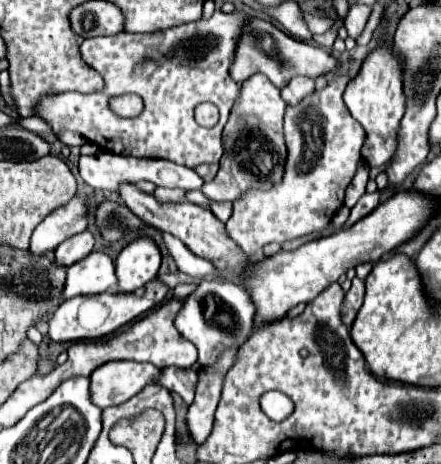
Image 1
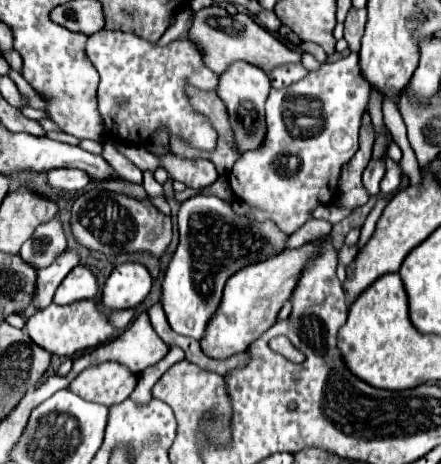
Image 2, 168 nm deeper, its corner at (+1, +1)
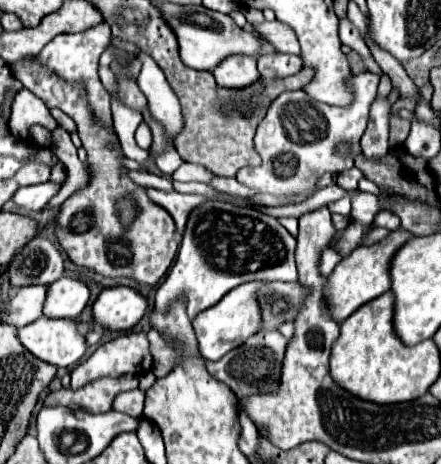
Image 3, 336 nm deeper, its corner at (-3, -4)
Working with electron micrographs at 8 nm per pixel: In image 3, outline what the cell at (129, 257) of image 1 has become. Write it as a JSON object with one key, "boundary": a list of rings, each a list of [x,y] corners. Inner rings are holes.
{"boundary":[[[114,286],[100,292],[92,306],[94,320],[110,330],[130,330],[148,310],[148,300],[130,286]]]}

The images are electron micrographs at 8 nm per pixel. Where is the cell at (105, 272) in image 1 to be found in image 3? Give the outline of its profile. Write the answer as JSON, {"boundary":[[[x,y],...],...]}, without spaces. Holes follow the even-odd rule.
{"boundary":[[[62,276],[50,284],[44,316],[48,318],[76,318],[82,314],[90,300],[90,290],[82,280]]]}

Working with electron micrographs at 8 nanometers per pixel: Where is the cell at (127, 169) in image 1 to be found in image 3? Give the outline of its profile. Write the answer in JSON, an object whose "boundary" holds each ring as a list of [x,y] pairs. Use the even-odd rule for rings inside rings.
{"boundary":[[[56,182],[26,186],[26,188],[22,188],[14,194],[14,202],[22,208],[28,208],[28,210],[40,210],[58,194],[60,188],[62,186],[56,184]]]}

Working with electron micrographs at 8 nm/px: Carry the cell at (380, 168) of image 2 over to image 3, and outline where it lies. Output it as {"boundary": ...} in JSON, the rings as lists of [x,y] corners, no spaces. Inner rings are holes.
{"boundary":[[[374,100],[370,110],[370,122],[362,136],[362,152],[370,160],[380,160],[388,154],[388,100]]]}

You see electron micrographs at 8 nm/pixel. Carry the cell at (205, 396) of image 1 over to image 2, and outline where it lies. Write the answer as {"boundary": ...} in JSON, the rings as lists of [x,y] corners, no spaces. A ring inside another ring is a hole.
{"boundary":[[[302,245],[300,249],[286,249],[262,263],[248,265],[226,281],[222,305],[214,315],[214,321],[206,327],[206,337],[202,337],[200,347],[212,359],[228,359],[234,353],[248,349],[264,331],[268,331],[278,317],[284,301],[290,299],[304,263],[308,263],[318,249],[314,245]]]}

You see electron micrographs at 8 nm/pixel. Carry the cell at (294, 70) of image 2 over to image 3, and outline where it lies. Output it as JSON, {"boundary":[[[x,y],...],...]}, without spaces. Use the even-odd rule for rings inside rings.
{"boundary":[[[268,52],[268,54],[262,54],[262,58],[258,58],[258,70],[262,78],[270,78],[270,80],[294,76],[302,70],[302,58],[294,54]]]}

